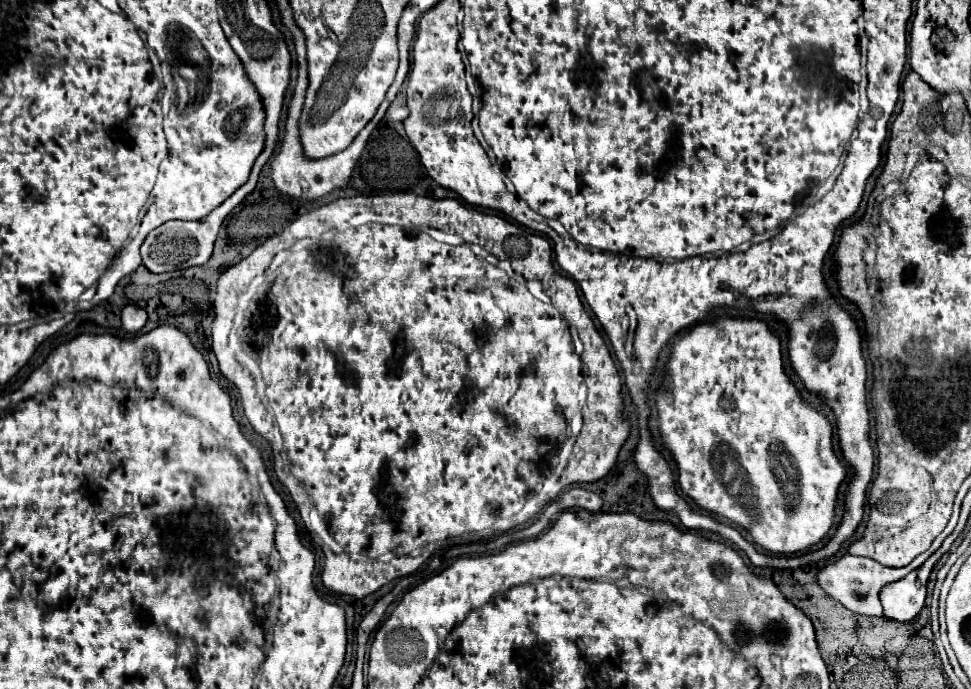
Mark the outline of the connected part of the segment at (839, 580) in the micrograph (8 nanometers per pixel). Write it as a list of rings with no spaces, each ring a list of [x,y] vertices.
[[[936,538],[932,542],[932,546],[922,552],[920,556],[916,556],[908,566],[904,568],[888,568],[888,566],[882,566],[878,564],[876,560],[870,560],[870,558],[860,558],[860,556],[852,556],[852,554],[844,554],[840,560],[836,560],[834,564],[828,564],[824,566],[820,572],[818,572],[818,584],[822,586],[822,590],[826,594],[830,594],[834,600],[838,600],[844,608],[852,610],[854,614],[862,614],[862,616],[882,616],[882,604],[878,600],[878,594],[880,590],[890,584],[890,582],[896,582],[900,578],[904,578],[908,572],[916,570],[918,566],[924,564],[924,560],[938,550],[938,546],[942,544],[942,538]]]

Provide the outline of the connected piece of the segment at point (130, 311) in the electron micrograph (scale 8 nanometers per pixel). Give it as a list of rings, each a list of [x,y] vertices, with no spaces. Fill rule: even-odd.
[[[124,306],[122,310],[122,328],[128,334],[136,334],[146,324],[146,312],[138,306]]]

